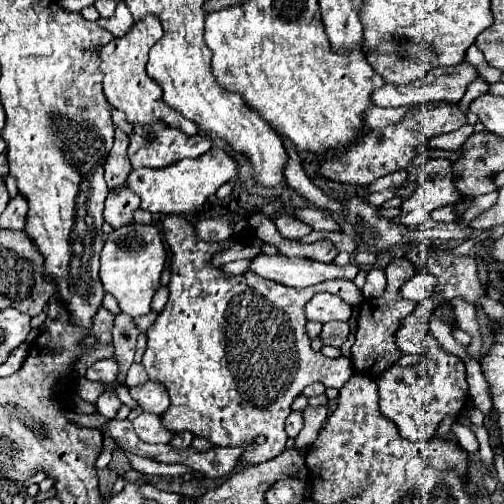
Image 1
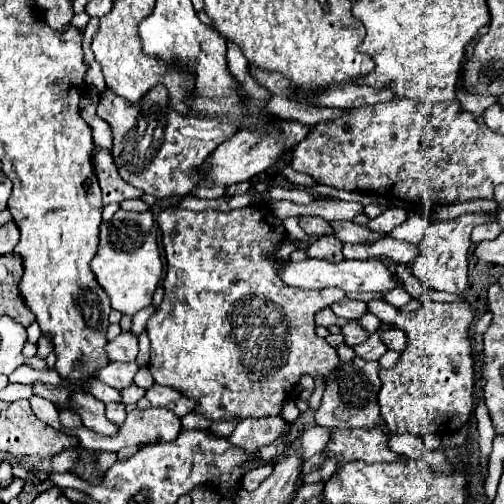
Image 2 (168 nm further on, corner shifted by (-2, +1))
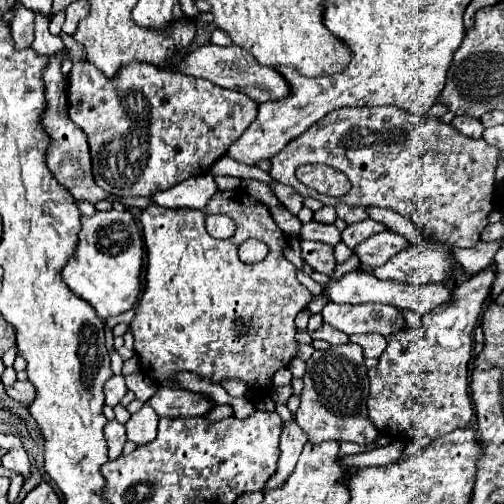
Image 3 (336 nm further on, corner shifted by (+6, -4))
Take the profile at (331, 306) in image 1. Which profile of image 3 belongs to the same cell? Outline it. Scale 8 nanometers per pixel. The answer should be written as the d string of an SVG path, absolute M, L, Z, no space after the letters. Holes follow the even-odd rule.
M328 303L322 311L322 317L328 325L346 335L354 333L380 333L390 335L400 331L406 321L402 313L392 305L382 303L364 303L364 305L342 305L342 303Z

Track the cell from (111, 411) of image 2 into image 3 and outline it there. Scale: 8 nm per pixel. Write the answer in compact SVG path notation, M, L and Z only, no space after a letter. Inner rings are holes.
M116 419L108 421L104 427L104 437L108 441L108 459L116 459L122 453L122 447L126 443L126 429Z

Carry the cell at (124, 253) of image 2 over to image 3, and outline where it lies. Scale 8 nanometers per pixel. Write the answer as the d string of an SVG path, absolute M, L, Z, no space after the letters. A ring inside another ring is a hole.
M98 211L94 217L84 217L80 231L80 247L64 267L64 283L82 299L88 299L100 319L120 315L136 305L142 291L142 257L144 245L130 211Z

